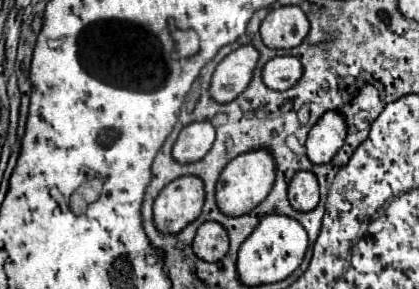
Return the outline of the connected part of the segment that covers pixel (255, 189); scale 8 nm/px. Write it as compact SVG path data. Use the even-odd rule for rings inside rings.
M265 148L237 156L225 166L217 180L215 186L217 206L225 216L243 216L267 198L267 194L273 188L273 182L275 182L275 160L271 160L271 154Z

